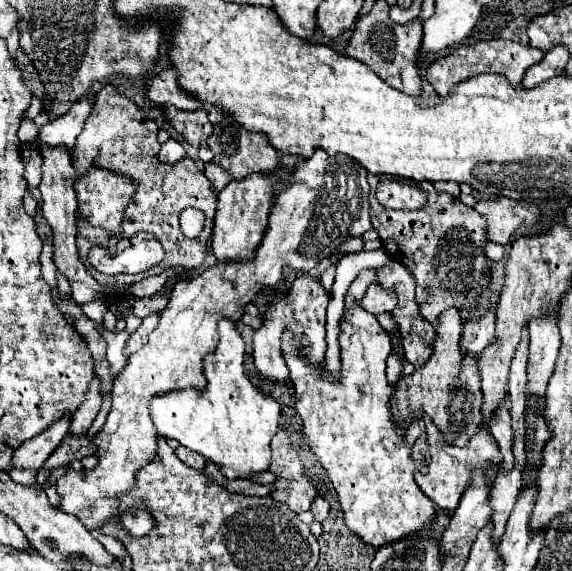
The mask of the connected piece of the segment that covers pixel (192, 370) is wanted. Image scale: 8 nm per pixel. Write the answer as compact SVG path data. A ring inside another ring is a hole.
M315 149L315 153L313 153L311 157L299 159L297 165L295 165L295 169L293 169L293 173L291 173L289 185L287 185L287 187L277 195L277 199L275 199L275 207L273 207L273 211L271 211L271 215L269 215L269 227L267 227L267 231L265 231L263 241L261 241L259 247L255 249L255 255L253 255L251 259L245 259L245 261L221 261L221 263L215 263L213 267L205 269L201 275L195 275L195 277L191 277L191 279L177 281L177 283L175 283L175 287L173 287L173 291L171 291L171 297L169 297L169 303L167 303L167 307L161 311L159 325L149 333L149 341L147 341L137 353L133 353L133 355L127 357L127 365L121 369L121 373L117 375L117 379L115 379L115 383L113 383L113 407L111 407L111 411L109 411L109 415L107 415L107 421L105 421L103 429L99 431L99 439L97 439L99 465L91 471L91 481L85 481L85 473L83 473L83 481L79 481L79 471L73 471L69 465L63 467L65 475L61 475L61 477L57 479L57 487L59 487L59 495L61 495L61 505L59 505L61 511L73 513L73 515L79 517L89 529L101 527L109 517L113 517L113 515L119 511L117 495L119 495L121 491L129 491L129 489L133 487L133 483L135 483L135 471L141 469L145 463L149 463L149 461L155 457L155 451L157 451L157 431L155 431L155 427L153 427L153 421L151 421L149 409L147 409L149 397L155 395L155 393L165 393L165 391L181 389L181 387L199 387L199 389L201 389L201 387L205 385L205 377L203 377L203 371L199 371L199 363L201 363L201 359L203 359L205 353L209 353L209 351L213 351L213 349L217 347L217 321L219 321L219 319L231 317L233 321L237 321L237 319L243 315L243 309L245 309L245 305L247 305L249 301L251 301L251 303L257 303L257 301L261 303L263 299L257 299L257 297L261 297L259 293L263 293L265 287L277 287L279 279L285 275L285 273L283 273L283 265L289 265L289 267L291 267L291 273L285 275L285 277L287 277L287 283L291 283L291 281L295 279L295 271L311 271L323 257L329 257L329 255L337 253L341 243L345 243L345 241L351 239L351 237L361 237L367 229L371 229L371 221L369 221L369 183L367 183L367 171L363 171L363 167L359 167L359 163L355 163L355 159L351 159L349 155L331 157L331 155L327 155L323 149Z

